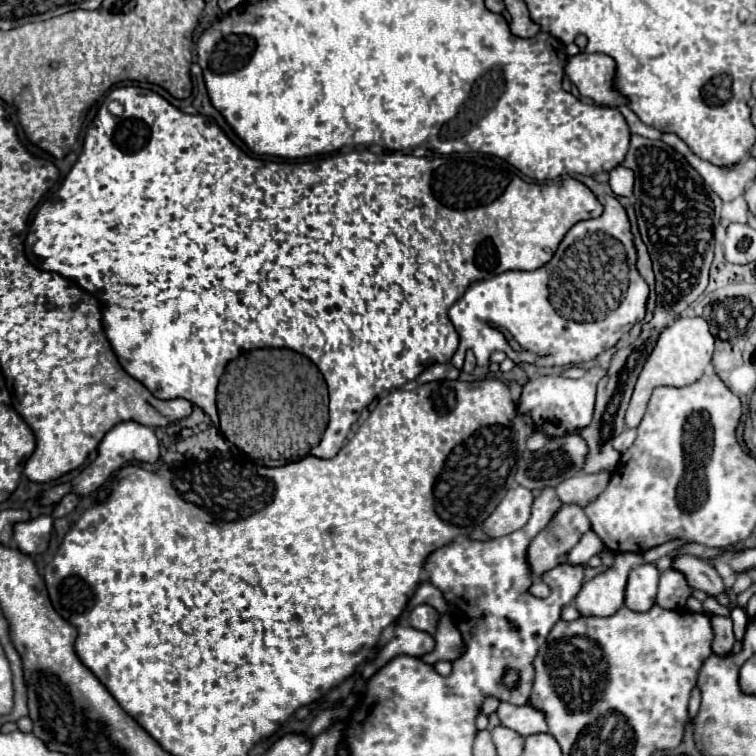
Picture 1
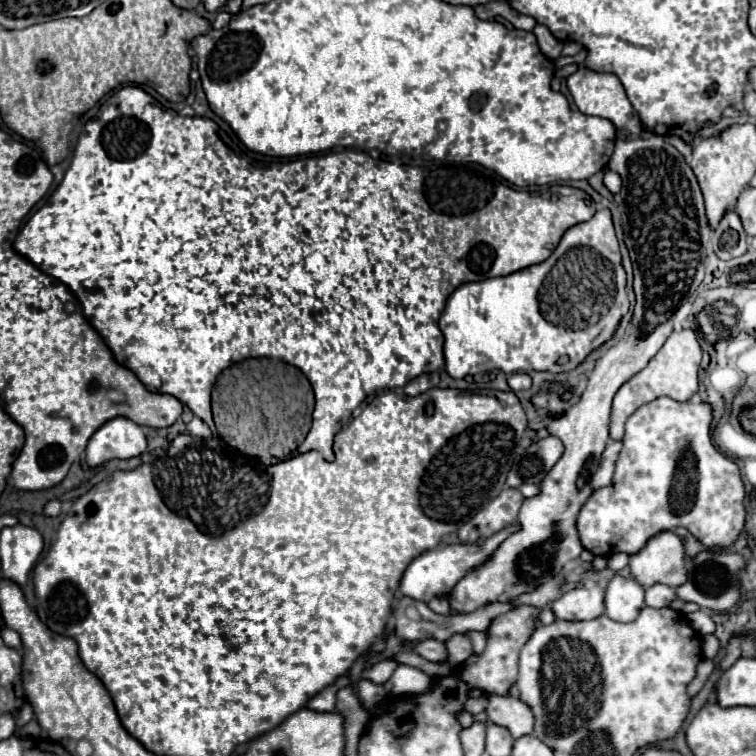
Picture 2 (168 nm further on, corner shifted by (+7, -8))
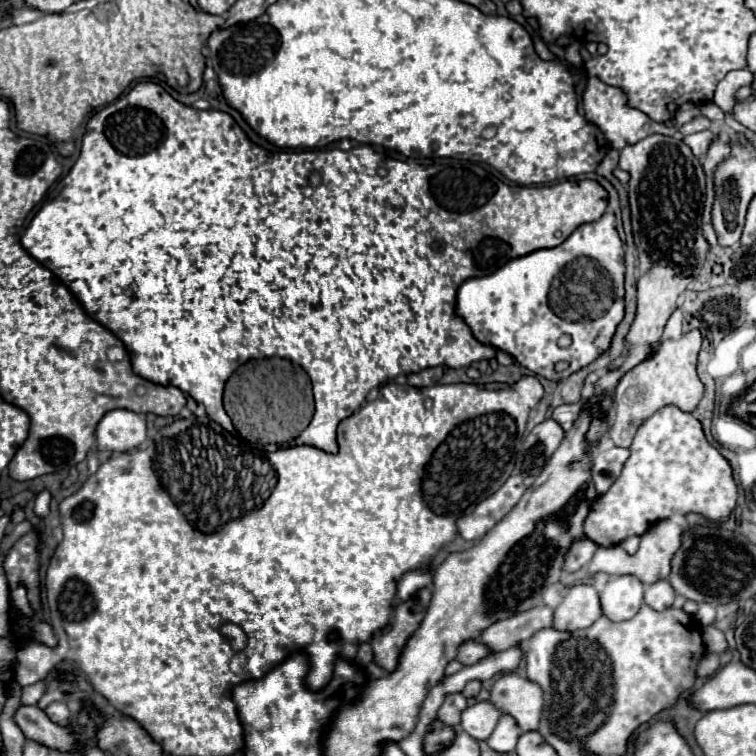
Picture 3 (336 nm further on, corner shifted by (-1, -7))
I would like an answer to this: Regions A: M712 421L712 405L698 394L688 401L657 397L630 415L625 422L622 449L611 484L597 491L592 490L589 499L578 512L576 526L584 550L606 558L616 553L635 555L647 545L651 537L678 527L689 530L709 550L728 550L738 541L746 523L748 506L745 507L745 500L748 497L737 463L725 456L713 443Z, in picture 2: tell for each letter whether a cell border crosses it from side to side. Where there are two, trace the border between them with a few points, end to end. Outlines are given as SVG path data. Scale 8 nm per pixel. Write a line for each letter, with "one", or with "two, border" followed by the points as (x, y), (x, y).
A: one

